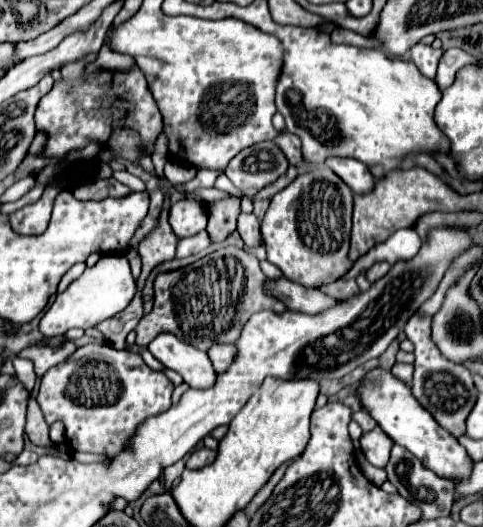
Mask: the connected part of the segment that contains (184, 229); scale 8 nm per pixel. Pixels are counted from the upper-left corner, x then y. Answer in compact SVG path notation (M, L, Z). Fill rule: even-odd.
M181 199L181 201L173 203L173 207L169 211L169 225L171 225L171 231L179 239L197 235L207 225L205 205L197 203L197 201L189 201L189 199Z

